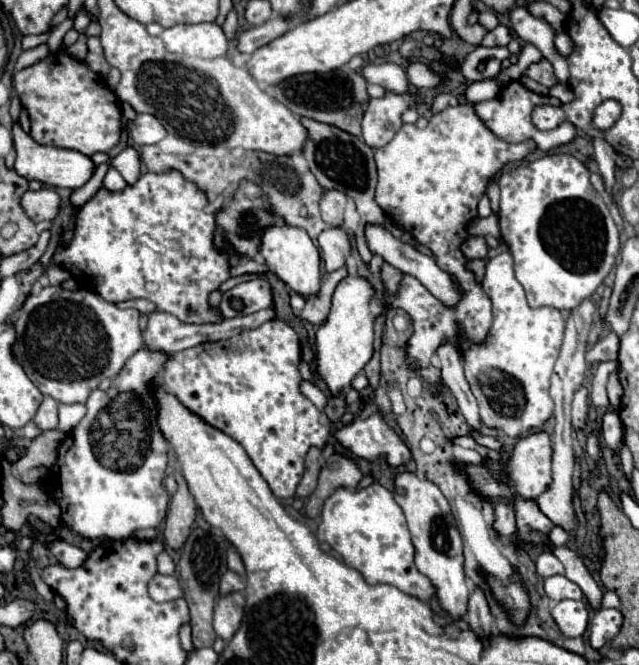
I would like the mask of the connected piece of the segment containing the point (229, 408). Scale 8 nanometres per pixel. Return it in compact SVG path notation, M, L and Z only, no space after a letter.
M274 319L262 323L256 329L242 331L240 335L226 341L202 343L178 351L168 357L162 371L164 389L176 395L190 411L200 415L206 423L236 439L246 449L254 467L260 471L260 475L266 479L266 483L278 499L294 495L296 485L300 483L304 473L304 459L308 449L312 445L324 447L330 433L328 417L298 391L298 385L302 381L298 373L298 361L300 343L296 331L286 323Z

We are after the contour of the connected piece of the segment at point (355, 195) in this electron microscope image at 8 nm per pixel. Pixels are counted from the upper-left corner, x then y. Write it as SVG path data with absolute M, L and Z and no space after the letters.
M302 117L302 123L304 123L304 127L310 133L310 141L306 143L302 155L306 157L306 161L310 165L310 171L314 173L316 181L324 189L342 191L348 199L352 199L356 203L356 209L360 213L360 225L354 231L354 235L356 235L356 249L358 249L362 261L368 263L372 259L372 253L366 247L364 225L366 223L384 223L386 221L384 211L374 201L376 163L374 163L374 157L372 157L372 149L364 141L360 141L358 137L354 137L354 135L350 135L350 133L338 129L338 127L332 127L332 125L326 125L326 123L308 119L308 117Z

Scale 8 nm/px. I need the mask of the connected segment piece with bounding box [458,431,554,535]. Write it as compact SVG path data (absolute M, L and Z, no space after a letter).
M536 431L536 433L522 437L514 445L506 463L490 461L484 457L476 465L458 467L458 471L462 471L466 475L470 487L474 489L474 493L480 499L484 499L492 505L504 501L504 503L510 503L514 507L516 525L518 525L520 535L528 535L532 531L538 531L538 533L550 533L552 531L552 527L554 527L552 521L540 511L540 507L536 503L536 499L552 483L552 441L550 441L550 435L546 431Z

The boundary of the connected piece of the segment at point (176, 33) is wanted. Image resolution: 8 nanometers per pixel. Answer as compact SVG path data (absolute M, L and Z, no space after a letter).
M182 23L164 29L160 35L172 53L184 53L190 57L214 59L226 55L228 39L218 23Z

